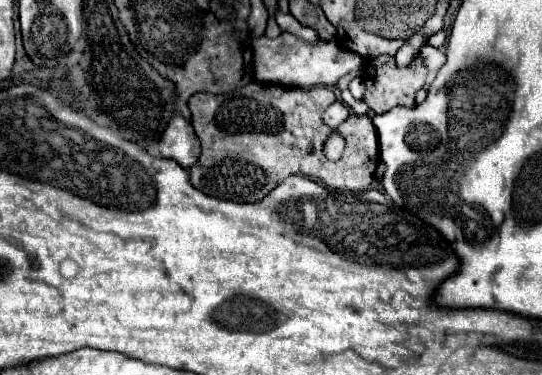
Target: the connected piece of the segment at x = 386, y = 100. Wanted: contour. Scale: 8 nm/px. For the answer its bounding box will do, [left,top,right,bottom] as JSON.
[363,59,427,115]

